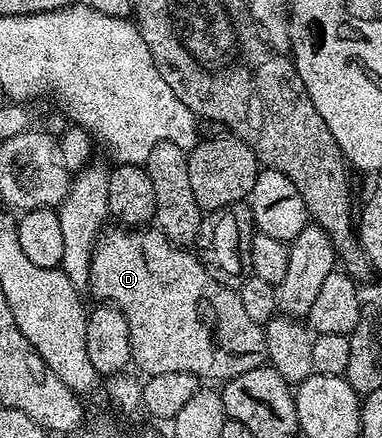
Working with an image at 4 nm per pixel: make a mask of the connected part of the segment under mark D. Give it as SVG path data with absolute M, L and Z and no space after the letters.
M112 227L106 228L98 236L96 243L93 244L93 254L90 259L89 267L89 288L90 294L94 293L101 303L108 303L123 315L123 319L129 324L129 338L131 339L131 361L135 366L145 372L145 375L154 377L155 375L167 375L167 371L187 371L199 379L210 377L213 383L224 383L231 380L235 375L243 375L243 371L255 371L258 367L266 364L268 349L265 342L264 328L248 318L241 302L241 294L236 288L228 285L221 285L214 279L209 272L201 266L201 259L196 252L180 245L173 245L167 240L160 229L156 227Z

